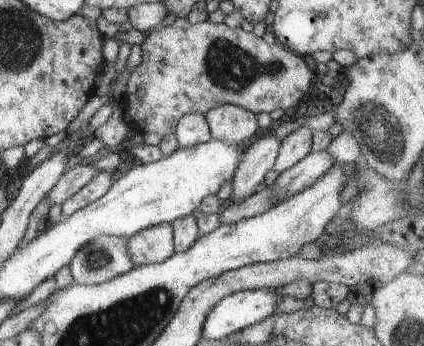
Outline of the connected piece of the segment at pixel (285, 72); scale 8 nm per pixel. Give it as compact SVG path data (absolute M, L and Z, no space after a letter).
M187 17L177 18L172 24L155 28L140 46L142 50L142 61L130 73L125 91L128 100L126 102L126 106L128 107L125 109L125 114L129 117L131 130L137 131L138 133L156 132L156 134L160 134L162 137L171 135L175 131L176 125L182 116L190 113L202 113L205 115L210 109L226 103L239 106L254 114L260 112L270 113L272 110L276 110L276 108L280 108L280 110L285 110L286 112L298 110L298 106L301 106L301 100L308 94L308 88L310 88L310 83L312 82L313 70L311 68L311 62L308 59L298 56L295 52L290 51L278 42L273 44L266 43L262 38L256 37L252 32L245 32L240 27L230 28L226 26L226 23L214 23L213 21L207 20L201 23L191 24Z

